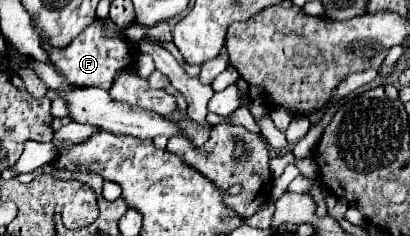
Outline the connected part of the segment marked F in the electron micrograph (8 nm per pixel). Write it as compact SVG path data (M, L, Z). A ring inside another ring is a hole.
M94 21L90 27L86 27L86 31L82 31L82 35L78 35L78 39L74 39L74 43L70 43L70 47L66 47L66 51L50 51L48 53L52 63L62 69L62 73L68 77L68 81L74 87L102 87L108 89L112 85L112 77L114 73L128 65L128 49L120 39L108 39L102 35L102 29L98 25L98 21Z

